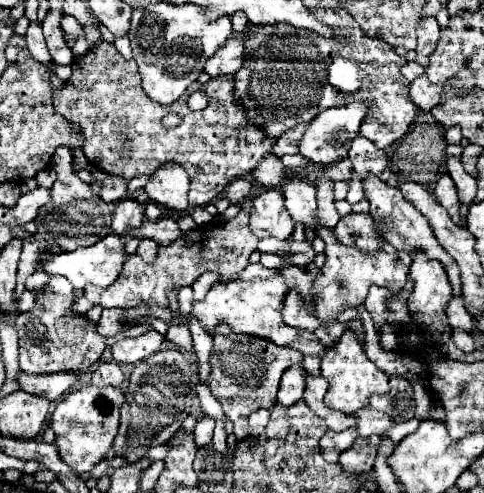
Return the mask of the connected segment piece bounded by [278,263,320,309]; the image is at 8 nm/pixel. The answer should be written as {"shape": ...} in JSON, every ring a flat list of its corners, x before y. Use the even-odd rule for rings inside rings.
{"shape":[[314,263,304,265,304,267,300,267,300,265,284,265,282,269,278,269,278,273,284,275,288,287,294,287,294,289,300,291,300,295,304,297,308,309,312,309,314,305,312,305,310,287,312,287,312,283,314,283,314,277,320,273,320,269,318,269]]}

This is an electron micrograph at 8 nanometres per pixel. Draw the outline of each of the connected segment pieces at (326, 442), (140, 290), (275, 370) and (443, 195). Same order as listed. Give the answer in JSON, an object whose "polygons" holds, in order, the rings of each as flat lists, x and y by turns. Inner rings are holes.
{"polygons":[[[350,427,342,433,334,433,334,431,326,431,324,437,320,439,320,453,328,463,338,463,338,457,344,449,348,449,348,445,352,445,352,441,358,437,356,429]],[[248,199,240,203,238,215,222,225,208,225,197,227,192,231,182,233,178,241,174,241,168,247,158,249,158,257,154,263,142,261,138,255,128,255,128,261,124,263,124,269,114,285,108,289,86,285,84,295,74,299,72,313,86,313,92,309,92,305,100,305,104,309,120,307,130,309,136,305,160,305,168,307,166,293,168,291,180,291,184,285,192,285,194,279,204,271,218,271,224,279,236,277,246,265,252,251,256,251,258,237,248,227]],[[218,325,214,333,214,351,210,355,212,377,210,391,220,401,224,415,234,423,234,435,238,439,248,437,248,415,256,409,272,409,278,393,280,377,286,369,300,365,304,359,296,349,278,347,270,341,250,335,236,335,228,325]],[[444,173,444,175,438,177,434,195,436,195,438,203,440,203,442,207,446,207,446,211,448,211,450,217,452,217,452,221,454,221,456,225,462,225,462,217,460,217,460,211,458,211,458,209,460,209,460,201,458,201,456,185,454,185,454,181,450,179,448,173]]]}

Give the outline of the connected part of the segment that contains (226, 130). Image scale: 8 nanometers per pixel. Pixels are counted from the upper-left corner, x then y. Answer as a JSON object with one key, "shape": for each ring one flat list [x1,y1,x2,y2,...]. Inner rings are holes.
{"shape":[[100,41,88,49,86,55,74,59,72,77,64,81,60,91,54,91,54,109,82,127,84,155,94,167,102,169,104,155,106,159,116,159,110,163,110,173,132,179,136,175,152,173,162,163,178,163,190,177,190,207,204,207,236,177,250,173,274,145,274,139,264,137,260,129,248,123,244,109,232,97,232,77,214,77,212,89,206,89,204,85,204,91,208,91,212,99,208,107,198,113,190,111,186,105,190,91,172,105,154,103,140,87,136,61,124,59,114,45],[170,111,176,111,182,117,176,129,166,129,162,125,162,117]]}

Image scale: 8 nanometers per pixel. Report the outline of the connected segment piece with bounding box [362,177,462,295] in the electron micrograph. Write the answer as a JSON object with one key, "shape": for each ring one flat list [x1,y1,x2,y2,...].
{"shape":[[366,177,362,181,364,185,364,195,370,203,370,215,378,221,378,223,386,223,388,231,386,231,386,241,390,245,394,245,398,251,406,251,406,253,416,253,416,249,422,249,426,253,428,259,436,259,442,263,442,267,448,273,450,285,454,289,454,295,462,295,462,279,460,279,460,271,458,265,452,261,452,257,448,253,444,253,444,249,438,245,436,237,432,235,432,229,428,225,428,221,404,199,404,195,400,193,398,187,388,187,384,181,380,181,378,177]]}

